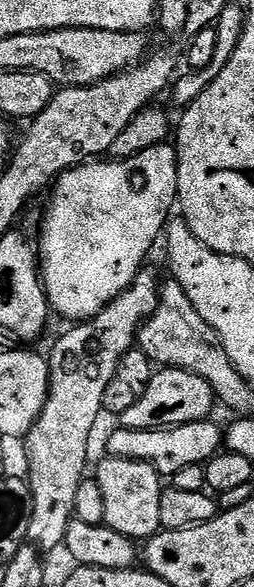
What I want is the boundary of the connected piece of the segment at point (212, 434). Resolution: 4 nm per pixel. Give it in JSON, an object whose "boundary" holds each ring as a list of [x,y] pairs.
{"boundary":[[[208,419],[198,421],[197,423],[185,423],[172,429],[124,429],[122,427],[116,427],[107,437],[107,450],[105,450],[105,453],[108,457],[144,461],[153,466],[161,475],[174,475],[177,471],[182,471],[184,467],[203,465],[224,448],[224,430],[222,428],[218,429],[213,422],[214,420]]]}

